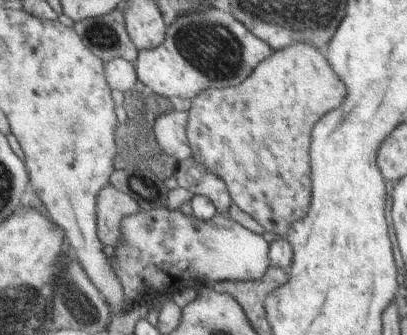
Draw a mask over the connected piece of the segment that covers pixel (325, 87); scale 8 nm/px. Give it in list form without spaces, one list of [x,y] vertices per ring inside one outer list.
[[[298,41],[289,45],[287,48],[275,51],[273,56],[266,58],[239,86],[233,88],[208,88],[203,92],[199,92],[195,98],[192,98],[192,105],[189,110],[189,124],[186,127],[187,138],[191,146],[191,157],[199,164],[205,164],[211,172],[216,172],[217,176],[227,184],[227,190],[231,196],[233,204],[237,204],[241,210],[252,216],[266,232],[273,232],[285,238],[289,232],[289,224],[293,220],[299,220],[307,214],[309,210],[309,200],[311,200],[311,178],[309,176],[309,156],[307,156],[307,148],[309,148],[309,136],[311,136],[311,128],[313,124],[329,110],[337,108],[345,96],[345,86],[341,84],[341,80],[335,76],[335,72],[331,70],[329,62],[325,60],[323,54],[319,54],[313,46],[309,46],[311,41]]]

